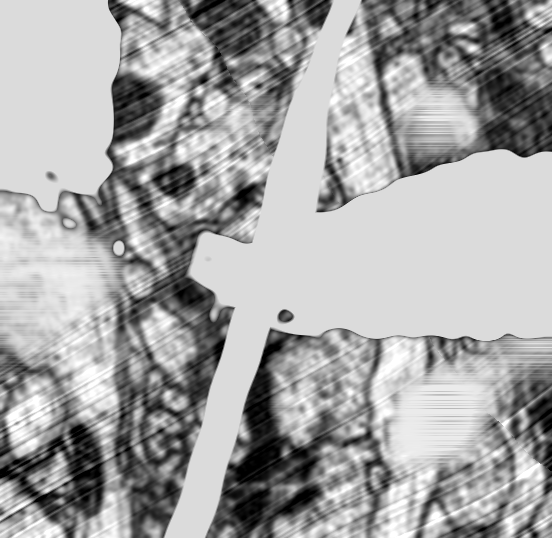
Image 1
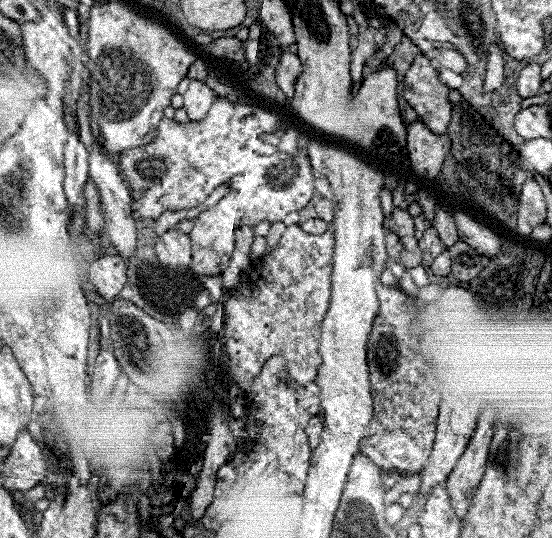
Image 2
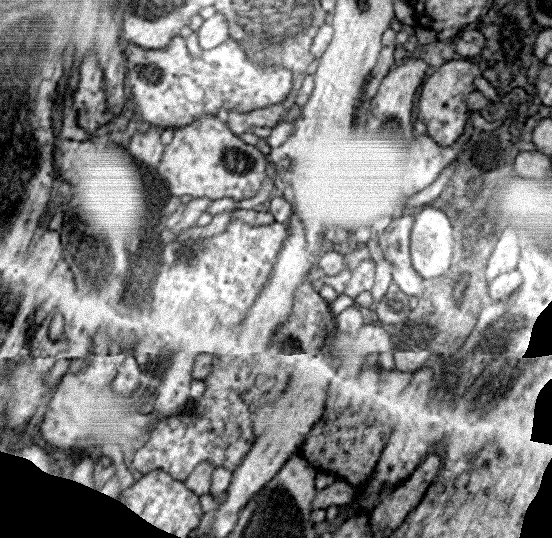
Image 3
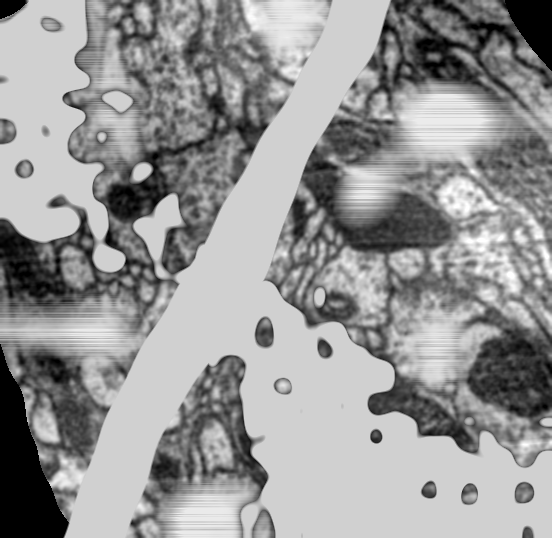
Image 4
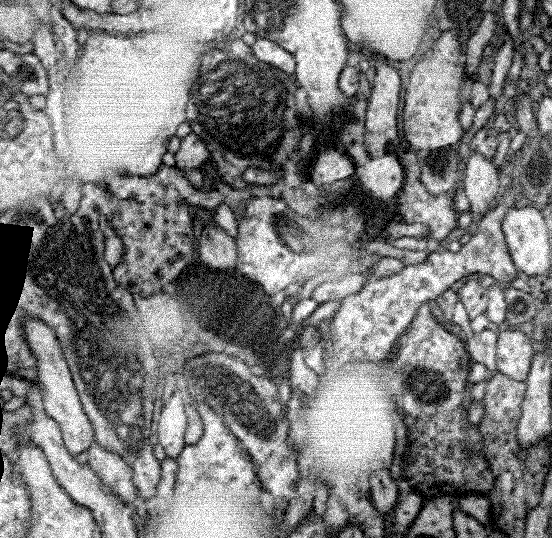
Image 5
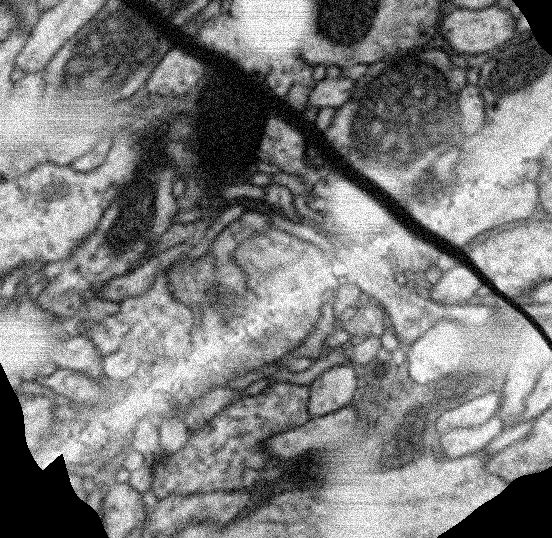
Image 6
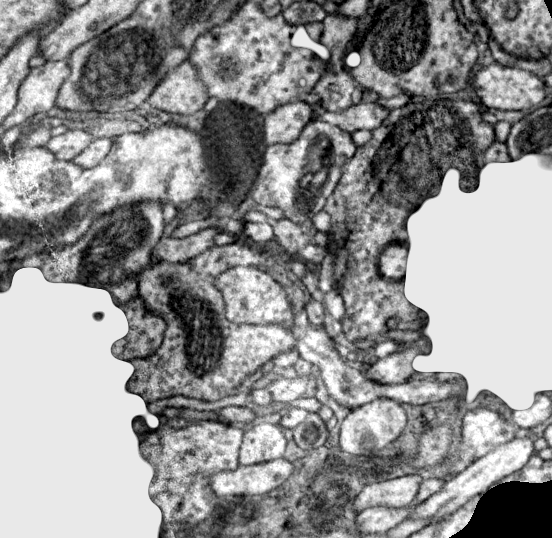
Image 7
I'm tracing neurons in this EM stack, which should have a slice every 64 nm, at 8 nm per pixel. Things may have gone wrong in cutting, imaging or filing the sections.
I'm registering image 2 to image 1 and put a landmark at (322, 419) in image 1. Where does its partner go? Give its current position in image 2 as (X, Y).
(268, 369)

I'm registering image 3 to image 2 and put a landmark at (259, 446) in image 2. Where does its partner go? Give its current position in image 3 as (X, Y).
(209, 412)

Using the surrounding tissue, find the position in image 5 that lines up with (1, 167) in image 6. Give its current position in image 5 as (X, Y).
(153, 507)

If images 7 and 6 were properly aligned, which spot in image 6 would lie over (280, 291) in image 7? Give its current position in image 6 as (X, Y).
(309, 247)

